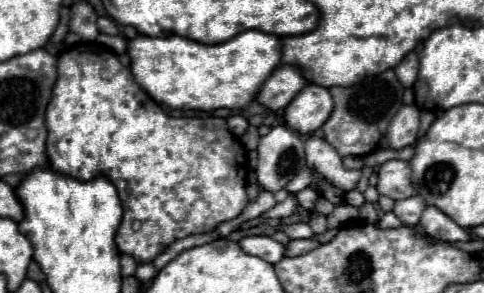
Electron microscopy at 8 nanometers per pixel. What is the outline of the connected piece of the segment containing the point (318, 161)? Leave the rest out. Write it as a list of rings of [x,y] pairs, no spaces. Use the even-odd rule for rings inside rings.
[[[314,135],[306,141],[306,163],[308,167],[314,167],[318,173],[322,173],[328,181],[332,181],[342,191],[354,189],[358,179],[362,177],[362,171],[346,169],[336,149],[330,147],[324,139]]]

